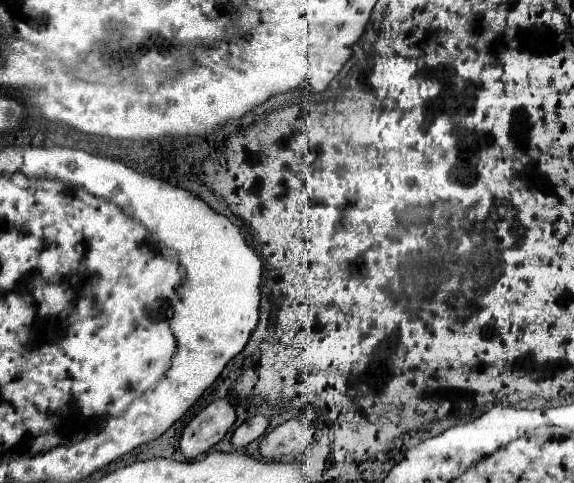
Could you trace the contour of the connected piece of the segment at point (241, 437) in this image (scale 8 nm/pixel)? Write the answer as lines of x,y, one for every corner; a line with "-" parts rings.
255,414
251,416
249,420
245,420
235,432
233,432
233,438
231,438
231,444
235,448
241,448
241,446
247,446
249,442
257,440
269,426
269,416
267,414

